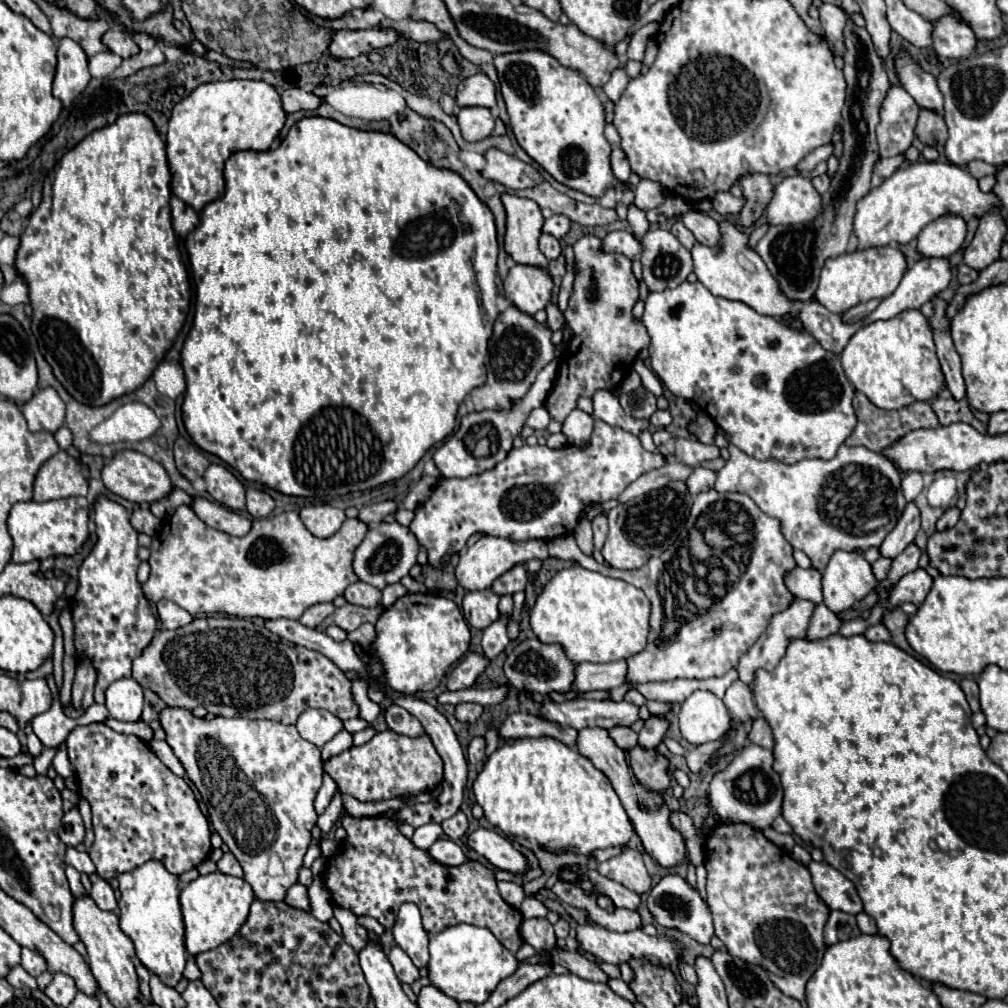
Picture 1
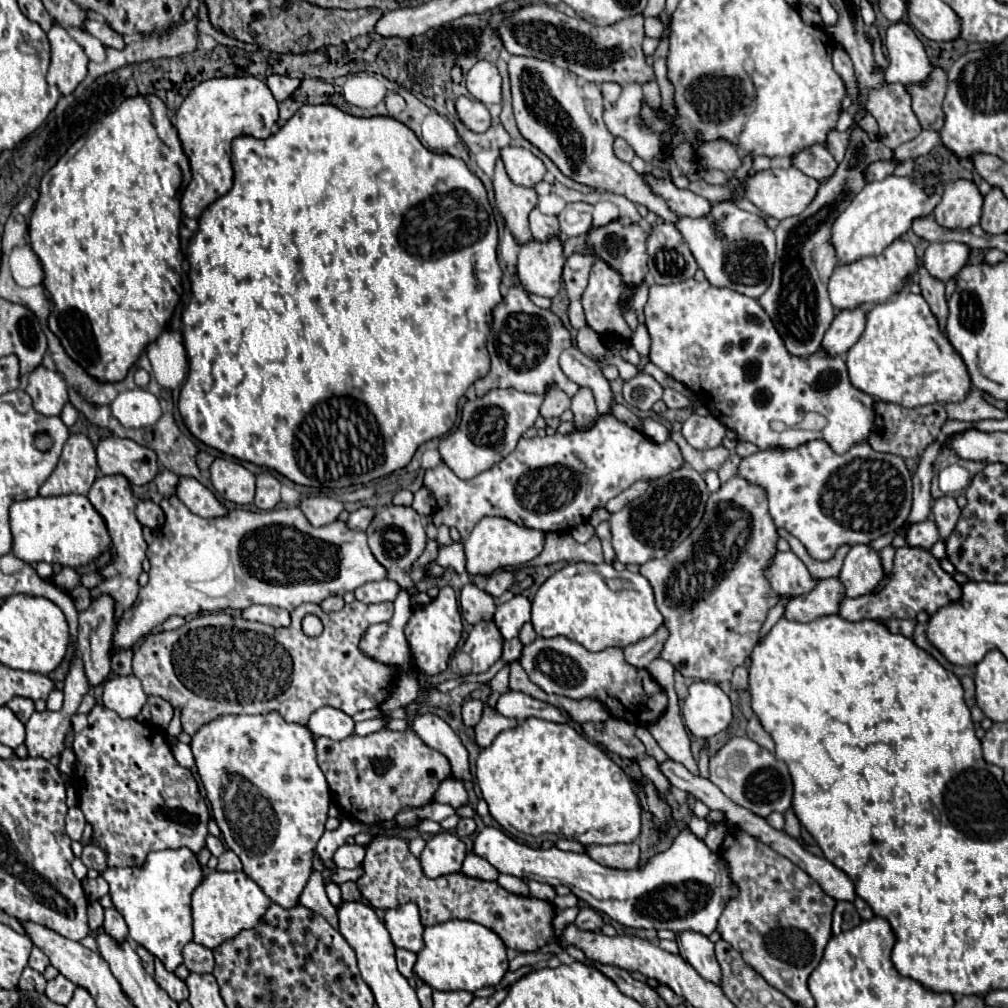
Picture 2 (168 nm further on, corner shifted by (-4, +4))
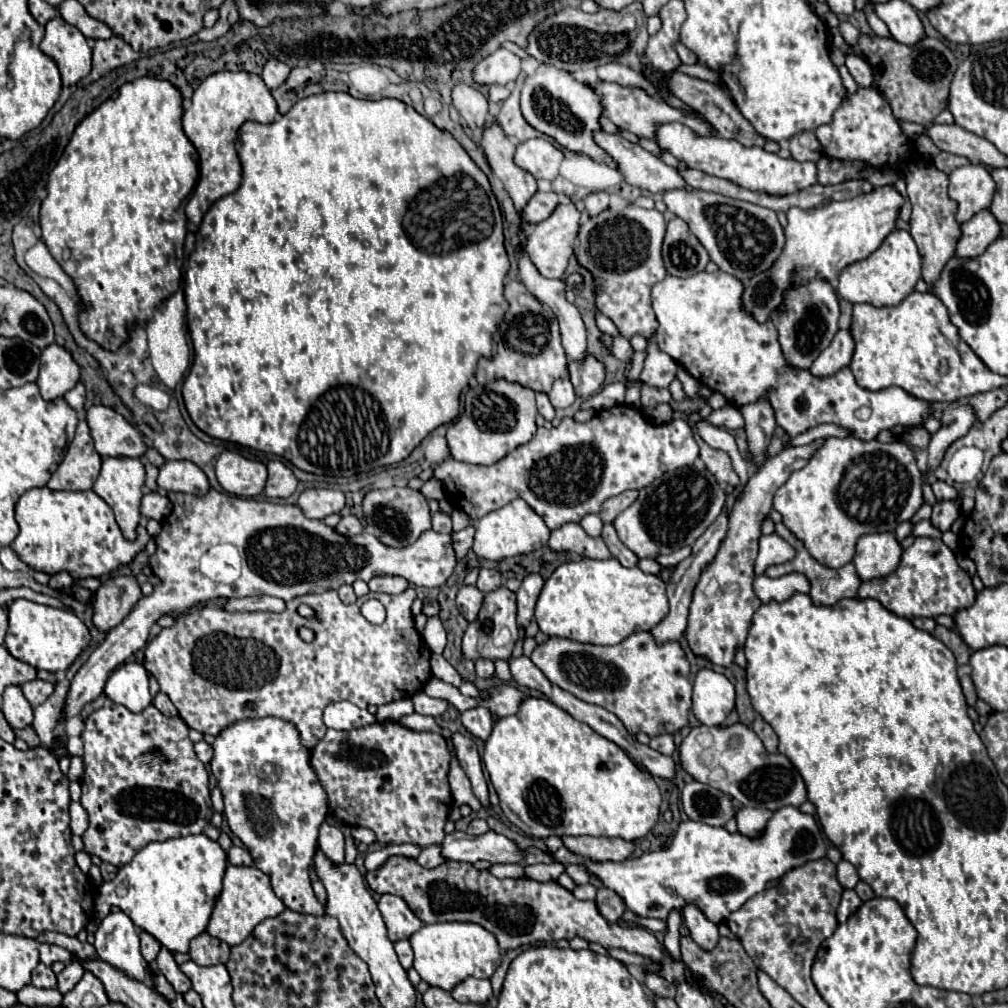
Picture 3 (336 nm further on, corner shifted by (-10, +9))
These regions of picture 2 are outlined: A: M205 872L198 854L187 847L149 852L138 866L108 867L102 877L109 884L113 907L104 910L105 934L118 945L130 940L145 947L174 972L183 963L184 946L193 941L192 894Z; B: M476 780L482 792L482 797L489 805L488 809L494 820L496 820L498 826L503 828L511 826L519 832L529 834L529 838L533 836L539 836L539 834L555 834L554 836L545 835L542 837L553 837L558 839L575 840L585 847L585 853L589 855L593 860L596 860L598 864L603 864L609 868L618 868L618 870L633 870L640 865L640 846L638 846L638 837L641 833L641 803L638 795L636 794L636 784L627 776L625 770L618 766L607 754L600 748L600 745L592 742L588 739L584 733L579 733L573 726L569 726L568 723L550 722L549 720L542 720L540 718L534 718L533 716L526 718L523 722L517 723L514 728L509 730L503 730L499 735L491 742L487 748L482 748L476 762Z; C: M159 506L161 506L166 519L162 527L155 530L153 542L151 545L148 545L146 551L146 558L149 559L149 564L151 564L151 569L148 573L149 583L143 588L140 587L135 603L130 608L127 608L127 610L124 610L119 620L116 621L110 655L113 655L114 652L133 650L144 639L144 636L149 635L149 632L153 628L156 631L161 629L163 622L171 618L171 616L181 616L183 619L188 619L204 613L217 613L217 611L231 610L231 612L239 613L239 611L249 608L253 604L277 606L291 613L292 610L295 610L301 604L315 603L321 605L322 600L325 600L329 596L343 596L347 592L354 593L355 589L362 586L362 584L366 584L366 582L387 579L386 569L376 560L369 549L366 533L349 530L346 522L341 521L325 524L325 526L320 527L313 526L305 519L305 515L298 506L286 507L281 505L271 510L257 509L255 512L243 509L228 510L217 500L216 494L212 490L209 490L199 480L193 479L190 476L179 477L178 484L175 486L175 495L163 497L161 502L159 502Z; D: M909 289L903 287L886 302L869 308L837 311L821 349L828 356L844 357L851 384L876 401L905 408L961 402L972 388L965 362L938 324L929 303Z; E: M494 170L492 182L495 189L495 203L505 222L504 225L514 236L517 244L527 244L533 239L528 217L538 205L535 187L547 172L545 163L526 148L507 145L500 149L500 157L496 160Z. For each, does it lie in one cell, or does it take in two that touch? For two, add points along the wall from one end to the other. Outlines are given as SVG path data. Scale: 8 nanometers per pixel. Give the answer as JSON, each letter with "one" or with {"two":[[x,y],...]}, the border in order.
{"A":{"two":[[113,907],[124,920],[129,939]]},"B":{"two":[[637,842],[589,843],[584,845]]},"C":{"two":[[173,495],[194,513],[203,517],[220,516],[228,510]]},"D":{"two":[[867,308],[862,332],[844,356]]},"E":{"two":[[499,157],[506,174],[515,183],[534,188]]}}

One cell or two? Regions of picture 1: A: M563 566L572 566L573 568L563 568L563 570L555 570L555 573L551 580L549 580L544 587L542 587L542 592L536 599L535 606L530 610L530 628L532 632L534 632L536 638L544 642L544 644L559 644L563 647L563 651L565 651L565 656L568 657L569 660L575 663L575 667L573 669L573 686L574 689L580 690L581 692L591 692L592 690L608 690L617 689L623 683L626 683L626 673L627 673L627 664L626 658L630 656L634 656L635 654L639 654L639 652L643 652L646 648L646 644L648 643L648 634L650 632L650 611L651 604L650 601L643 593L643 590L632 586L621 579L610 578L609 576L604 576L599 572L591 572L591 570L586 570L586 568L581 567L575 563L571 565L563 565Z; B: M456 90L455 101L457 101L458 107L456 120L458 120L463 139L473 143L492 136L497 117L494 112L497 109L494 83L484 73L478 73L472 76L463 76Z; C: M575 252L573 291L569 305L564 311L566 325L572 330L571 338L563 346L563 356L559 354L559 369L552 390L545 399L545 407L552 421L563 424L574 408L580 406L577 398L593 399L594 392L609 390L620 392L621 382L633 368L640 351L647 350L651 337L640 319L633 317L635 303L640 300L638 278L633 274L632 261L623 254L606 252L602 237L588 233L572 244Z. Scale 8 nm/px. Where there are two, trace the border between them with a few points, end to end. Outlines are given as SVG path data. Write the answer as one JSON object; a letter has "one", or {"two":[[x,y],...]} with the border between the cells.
{"A":{"two":[[625,660],[619,659],[605,662],[580,661],[575,663]]},"B":{"two":[[458,108],[480,105],[494,110]]},"C":"one"}

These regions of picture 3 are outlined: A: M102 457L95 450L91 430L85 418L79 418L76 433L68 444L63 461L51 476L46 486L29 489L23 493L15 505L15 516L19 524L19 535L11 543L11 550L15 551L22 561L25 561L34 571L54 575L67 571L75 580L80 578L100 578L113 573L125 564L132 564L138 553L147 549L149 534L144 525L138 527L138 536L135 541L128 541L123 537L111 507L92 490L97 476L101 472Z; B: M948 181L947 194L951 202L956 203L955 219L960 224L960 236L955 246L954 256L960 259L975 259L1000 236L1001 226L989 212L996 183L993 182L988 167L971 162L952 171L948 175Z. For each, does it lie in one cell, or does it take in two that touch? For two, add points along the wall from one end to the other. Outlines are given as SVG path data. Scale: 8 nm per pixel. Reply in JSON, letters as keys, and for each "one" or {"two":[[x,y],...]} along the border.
{"A":{"two":[[45,486],[57,490],[91,490]]},"B":{"two":[[988,209],[979,211],[970,219],[960,224]]}}

